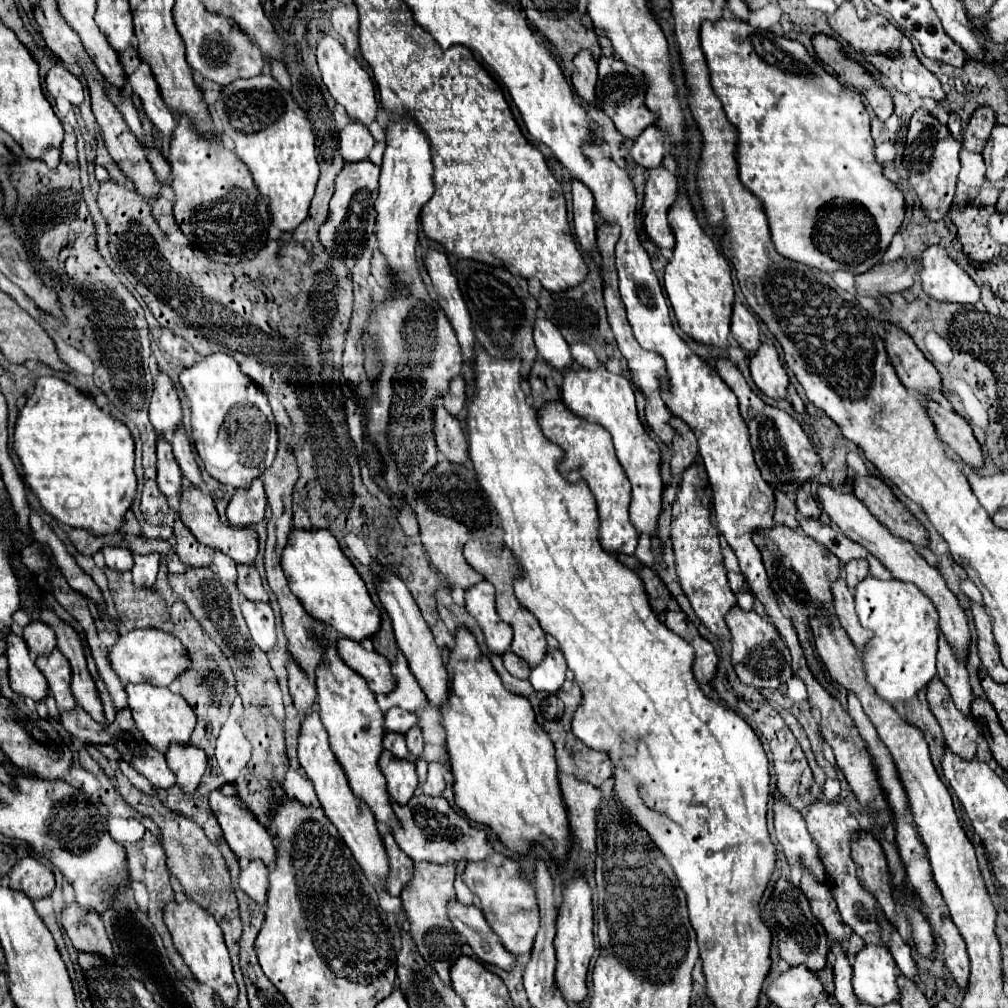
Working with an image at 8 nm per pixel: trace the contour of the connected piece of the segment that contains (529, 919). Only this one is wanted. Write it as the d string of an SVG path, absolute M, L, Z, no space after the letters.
M491 854L483 862L469 862L461 874L467 888L479 898L485 920L499 936L507 952L529 956L535 934L539 930L539 908L533 884L519 872L519 864L501 854Z

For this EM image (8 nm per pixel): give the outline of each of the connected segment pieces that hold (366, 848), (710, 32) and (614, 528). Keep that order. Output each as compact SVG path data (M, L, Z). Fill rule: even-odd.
M317 708L309 710L303 718L303 722L301 722L299 762L301 762L307 778L313 782L313 788L315 788L317 798L319 798L323 810L325 810L325 816L335 824L335 828L343 836L345 844L351 848L355 860L359 862L359 866L363 868L367 878L373 882L373 886L377 890L385 890L381 878L389 870L387 868L387 852L385 852L383 840L377 832L375 816L371 814L371 810L359 798L355 798L355 794L353 794L353 790L347 782L347 774L343 774L343 768L339 766L339 760L335 758L335 754L333 754L333 750L327 742L327 730L323 728L323 724L319 720L319 710Z
M707 20L701 28L701 48L707 56L711 86L723 104L727 120L739 130L739 178L763 202L773 244L781 256L823 272L845 270L861 274L881 262L881 254L889 248L893 234L903 222L905 198L885 178L883 166L875 160L869 114L861 94L841 84L809 56L803 44L793 40L789 40L789 48L783 48L783 52L773 44L773 50L767 52L773 56L773 64L769 64L763 58L765 52L759 52L755 46L757 42L763 44L763 40L765 36L755 28L737 20Z
M553 400L543 404L537 410L537 422L541 432L549 442L555 442L559 448L563 448L563 460L559 462L559 472L565 476L567 482L579 482L583 480L591 492L597 498L597 510L601 518L601 546L611 554L633 554L637 546L637 530L629 520L629 498L631 498L631 484L627 482L627 476L623 474L623 468L619 466L619 460L615 458L613 442L607 430L601 426L595 426L593 422L583 422L581 418L575 418L571 410L561 400Z

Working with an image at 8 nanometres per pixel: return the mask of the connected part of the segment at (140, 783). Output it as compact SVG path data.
M121 760L118 765L122 773L129 779L133 786L145 794L157 796L157 790L153 789L150 782L144 776L141 776L133 767L130 767L130 764Z

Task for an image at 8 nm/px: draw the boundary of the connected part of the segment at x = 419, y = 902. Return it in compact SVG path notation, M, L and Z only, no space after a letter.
M415 862L413 878L405 886L401 900L403 900L403 910L407 914L409 930L413 934L413 940L417 944L417 950L421 956L437 970L437 974L443 978L445 984L449 982L449 968L451 964L461 956L461 936L459 932L451 926L451 920L447 918L447 900L455 898L453 890L453 880L455 880L455 862L445 862L445 864L433 864L433 862Z

